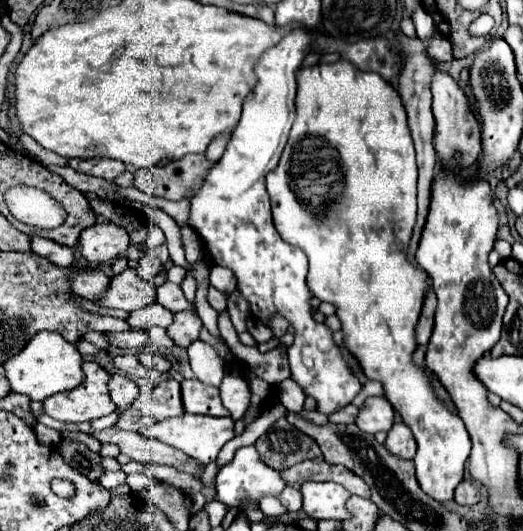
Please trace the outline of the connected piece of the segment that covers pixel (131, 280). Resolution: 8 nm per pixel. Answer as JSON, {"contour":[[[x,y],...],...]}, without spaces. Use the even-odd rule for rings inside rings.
{"contour":[[[125,269],[121,275],[111,279],[109,291],[101,299],[101,307],[113,307],[131,313],[141,307],[147,307],[155,299],[155,285],[151,281],[143,281],[135,269]]]}

